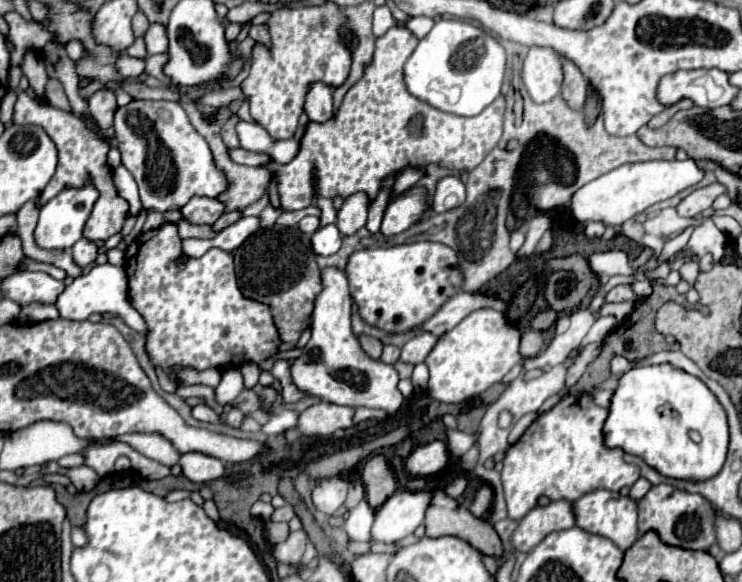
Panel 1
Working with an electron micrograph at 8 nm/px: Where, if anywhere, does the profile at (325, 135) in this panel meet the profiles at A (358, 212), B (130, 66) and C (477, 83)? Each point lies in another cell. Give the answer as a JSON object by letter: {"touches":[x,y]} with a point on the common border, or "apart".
{"A":{"touches":[359,192]},"B":"apart","C":{"touches":[431,104]}}

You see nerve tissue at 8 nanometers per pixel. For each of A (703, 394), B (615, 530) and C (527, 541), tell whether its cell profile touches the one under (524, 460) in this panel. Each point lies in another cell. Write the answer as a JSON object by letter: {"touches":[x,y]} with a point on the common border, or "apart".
{"A":{"touches":[603,435]},"B":{"touches":[596,490]},"C":{"touches":[562,498]}}

